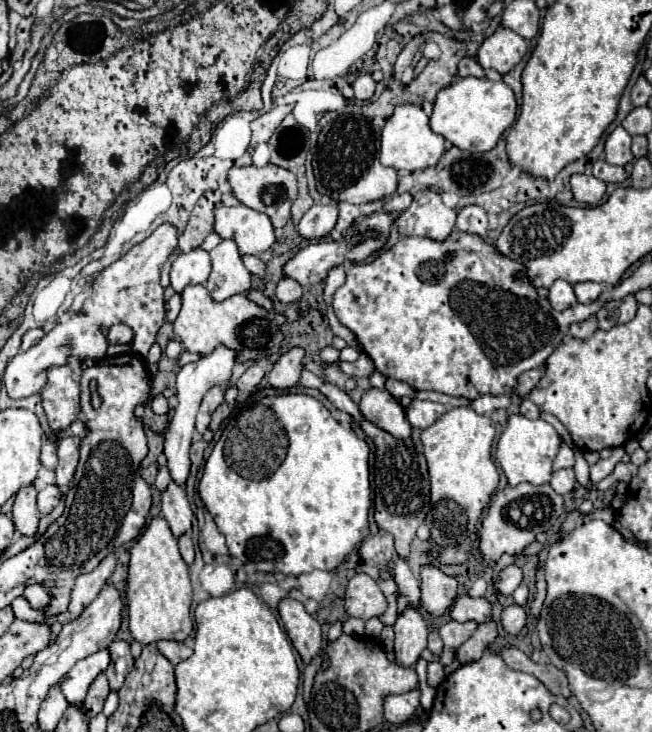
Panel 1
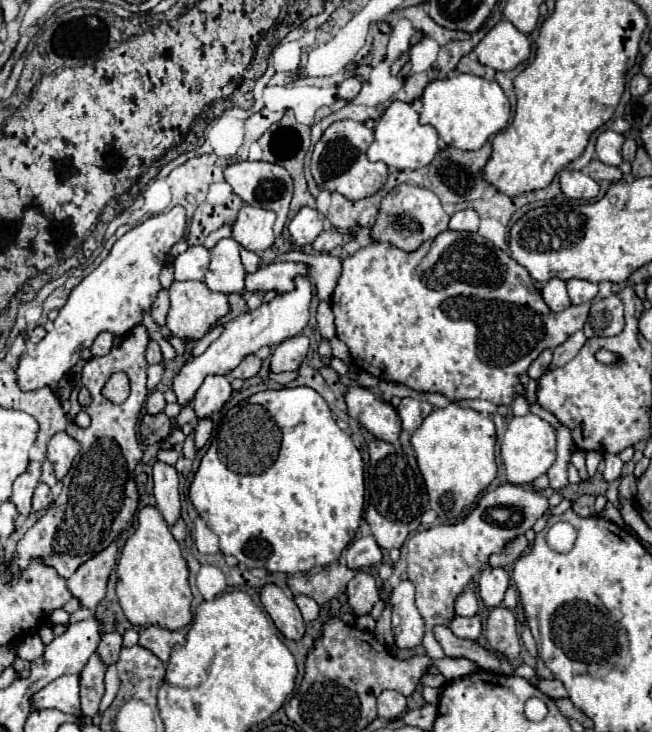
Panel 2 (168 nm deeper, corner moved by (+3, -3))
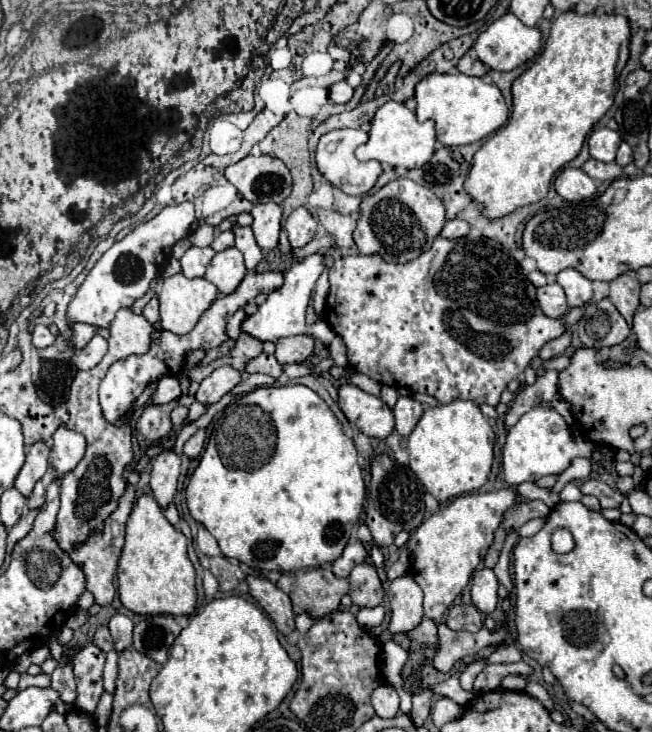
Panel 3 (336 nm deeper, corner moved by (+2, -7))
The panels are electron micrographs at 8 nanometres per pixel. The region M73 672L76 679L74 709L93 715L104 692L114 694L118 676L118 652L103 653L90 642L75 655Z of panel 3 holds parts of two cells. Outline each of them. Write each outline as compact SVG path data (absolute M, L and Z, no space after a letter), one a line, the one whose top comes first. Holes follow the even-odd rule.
M90 642L75 655L73 672L76 679L74 709L93 715L104 693L103 670L106 654Z
M116 650L106 653L103 670L104 692L114 694L118 676L118 652Z

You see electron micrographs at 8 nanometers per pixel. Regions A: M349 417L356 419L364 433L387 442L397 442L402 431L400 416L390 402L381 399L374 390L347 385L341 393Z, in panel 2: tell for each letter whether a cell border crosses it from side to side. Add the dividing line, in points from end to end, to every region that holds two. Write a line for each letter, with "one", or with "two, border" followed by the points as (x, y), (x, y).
A: one

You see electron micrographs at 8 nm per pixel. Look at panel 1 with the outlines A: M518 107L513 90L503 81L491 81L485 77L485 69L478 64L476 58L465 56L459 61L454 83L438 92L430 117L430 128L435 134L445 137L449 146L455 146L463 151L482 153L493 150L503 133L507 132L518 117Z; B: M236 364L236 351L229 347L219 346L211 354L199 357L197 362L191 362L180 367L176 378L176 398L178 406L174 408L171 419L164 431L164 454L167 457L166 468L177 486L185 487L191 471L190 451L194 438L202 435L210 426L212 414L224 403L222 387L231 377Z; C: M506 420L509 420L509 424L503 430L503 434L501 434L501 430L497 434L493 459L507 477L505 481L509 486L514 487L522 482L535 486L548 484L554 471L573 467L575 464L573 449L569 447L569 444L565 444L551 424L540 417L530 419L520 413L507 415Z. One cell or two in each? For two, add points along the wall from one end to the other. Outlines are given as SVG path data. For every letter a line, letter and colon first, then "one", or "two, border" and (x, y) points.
A: two, border (456, 77), (469, 75), (484, 77)
B: two, border (221, 387), (214, 385), (202, 397), (195, 417), (194, 427), (196, 433)
C: two, border (560, 438), (558, 449), (551, 465), (554, 470)

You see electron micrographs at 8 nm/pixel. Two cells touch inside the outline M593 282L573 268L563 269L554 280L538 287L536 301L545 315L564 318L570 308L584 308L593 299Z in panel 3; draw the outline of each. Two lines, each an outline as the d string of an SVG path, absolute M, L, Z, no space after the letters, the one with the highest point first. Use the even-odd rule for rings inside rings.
M573 268L563 269L554 280L563 287L570 308L584 308L593 299L593 282Z
M549 280L546 285L537 288L536 301L543 313L551 318L564 318L570 309L563 287L555 280Z

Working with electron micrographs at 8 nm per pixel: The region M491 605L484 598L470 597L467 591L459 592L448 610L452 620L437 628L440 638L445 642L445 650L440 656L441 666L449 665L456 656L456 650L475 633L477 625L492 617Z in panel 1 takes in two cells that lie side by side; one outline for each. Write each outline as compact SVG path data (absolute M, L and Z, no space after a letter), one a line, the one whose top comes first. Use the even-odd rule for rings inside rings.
M461 591L450 606L448 613L456 622L474 621L477 625L481 625L492 617L491 605L484 598L474 599L469 596L467 591Z
M452 619L437 628L440 638L445 642L445 650L442 651L440 656L441 662L439 664L441 666L451 663L456 656L456 650L475 633L476 627L477 623L474 621L462 623Z

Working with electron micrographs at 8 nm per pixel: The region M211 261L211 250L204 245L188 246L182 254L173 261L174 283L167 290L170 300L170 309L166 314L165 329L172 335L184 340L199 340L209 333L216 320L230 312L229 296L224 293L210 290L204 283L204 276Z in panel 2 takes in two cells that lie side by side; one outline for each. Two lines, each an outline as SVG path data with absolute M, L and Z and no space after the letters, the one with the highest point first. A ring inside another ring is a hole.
M204 245L188 246L173 261L174 278L178 281L204 280L211 261L211 250Z
M204 280L178 281L170 285L167 290L170 300L170 309L166 314L165 329L172 332L172 335L184 340L199 340L209 333L216 320L230 312L229 296L224 293L210 290Z

